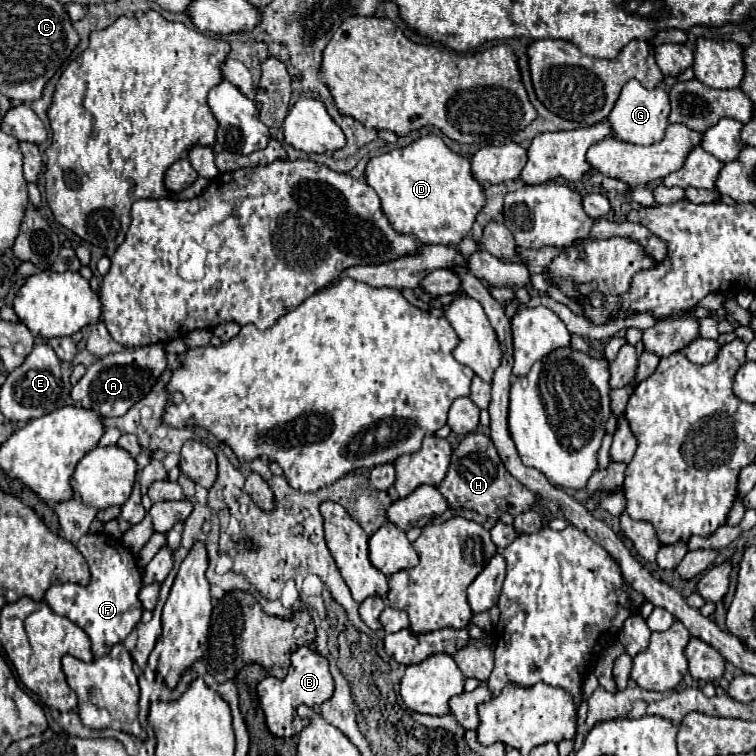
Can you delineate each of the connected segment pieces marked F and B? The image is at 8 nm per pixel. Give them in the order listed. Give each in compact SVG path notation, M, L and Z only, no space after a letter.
M86 533L78 543L76 543L78 551L82 553L82 557L86 559L92 579L88 585L74 585L74 583L64 583L64 585L54 585L46 591L46 603L50 605L50 609L62 617L68 617L72 623L76 623L80 629L86 631L86 635L92 641L92 653L94 657L104 657L114 645L124 643L124 639L130 635L130 631L140 623L142 617L142 603L138 599L138 591L142 587L142 573L140 567L134 559L134 555L112 535L106 533Z
M298 647L290 659L292 659L290 671L282 681L276 677L266 677L264 681L258 683L258 699L266 717L266 725L274 737L282 737L282 739L298 735L306 727L306 721L302 721L296 715L298 705L302 703L308 707L322 705L334 693L334 681L328 671L326 657L322 657L318 651L310 651L308 647Z

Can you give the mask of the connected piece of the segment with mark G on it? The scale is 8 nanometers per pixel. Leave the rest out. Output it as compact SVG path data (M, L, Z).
M636 79L628 81L610 111L606 123L612 127L612 133L616 139L632 145L650 145L658 143L662 139L666 127L668 127L668 115L670 115L670 101L666 95L666 89L654 87L654 89L644 89Z

